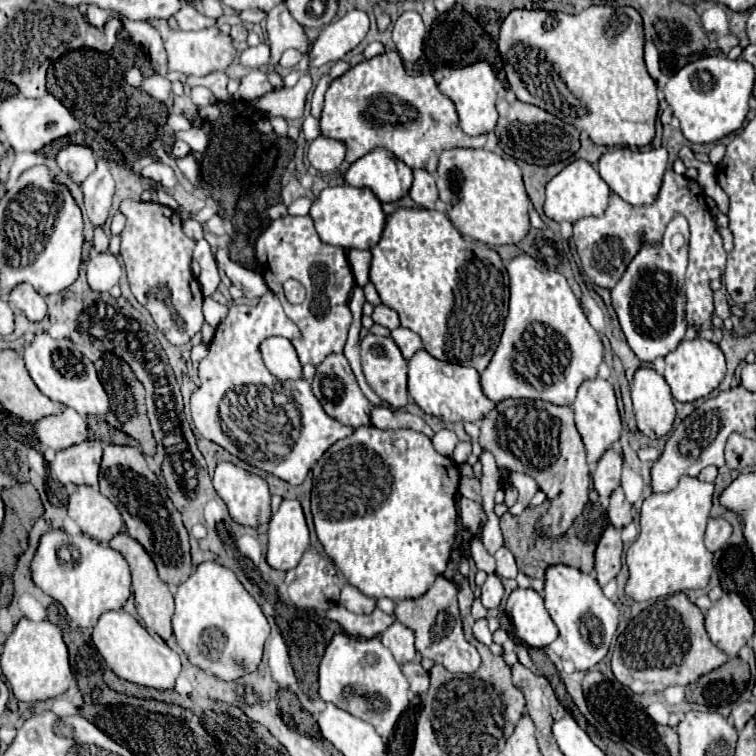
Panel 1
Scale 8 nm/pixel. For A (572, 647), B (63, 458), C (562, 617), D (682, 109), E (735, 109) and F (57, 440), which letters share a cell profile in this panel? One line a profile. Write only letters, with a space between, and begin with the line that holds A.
A C
B
D E
F

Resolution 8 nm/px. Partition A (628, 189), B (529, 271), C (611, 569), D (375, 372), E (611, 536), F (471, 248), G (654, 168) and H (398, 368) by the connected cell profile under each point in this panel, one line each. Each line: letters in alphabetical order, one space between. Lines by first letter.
A G
B
C E
D H
F

